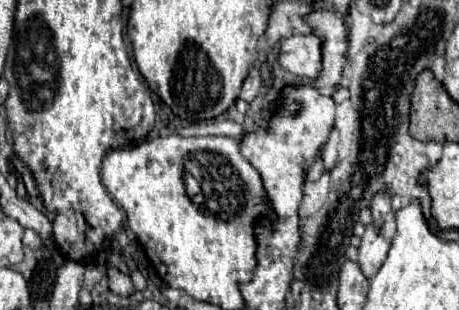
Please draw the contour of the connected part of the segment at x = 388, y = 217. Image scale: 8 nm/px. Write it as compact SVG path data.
M388 193L374 195L370 207L374 223L366 227L362 243L358 247L358 265L368 279L372 279L376 271L382 267L392 245L392 239L396 235L396 219L390 201L392 197Z

